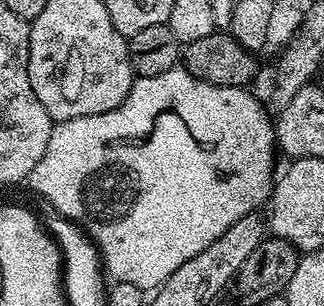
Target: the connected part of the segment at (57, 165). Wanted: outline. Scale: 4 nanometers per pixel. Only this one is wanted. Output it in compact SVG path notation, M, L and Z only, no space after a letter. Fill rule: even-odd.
M178 65L167 69L167 73L159 73L155 77L134 78L131 93L115 109L107 113L95 113L87 117L75 117L62 123L57 123L51 133L51 141L47 141L47 150L39 157L39 165L31 169L27 186L37 195L42 195L56 214L72 220L96 244L100 258L110 280L127 285L135 285L142 289L156 289L183 265L183 261L191 261L195 253L203 253L207 245L219 241L235 221L244 215L252 215L257 207L270 198L275 182L273 171L273 151L275 155L275 123L267 110L266 104L261 103L252 95L252 90L243 87L220 87L207 81L199 81L185 71L184 66Z

